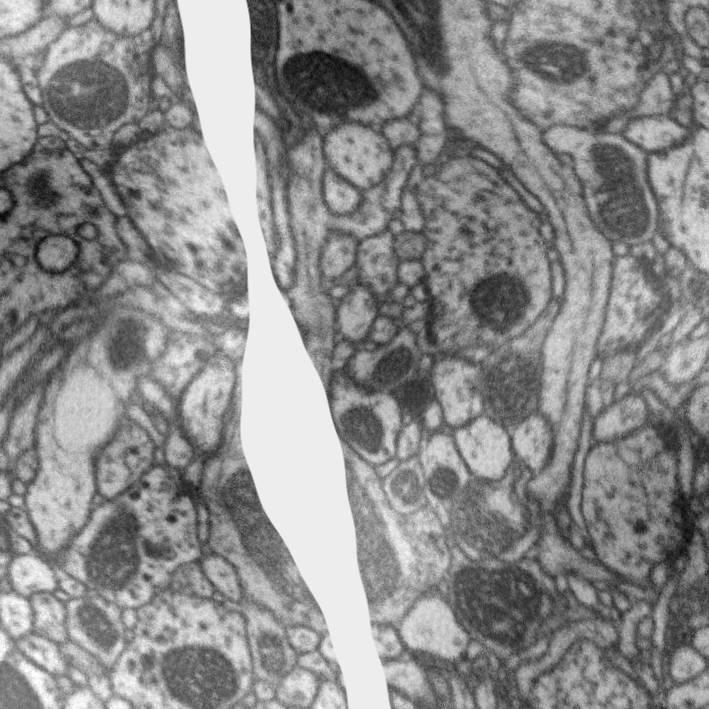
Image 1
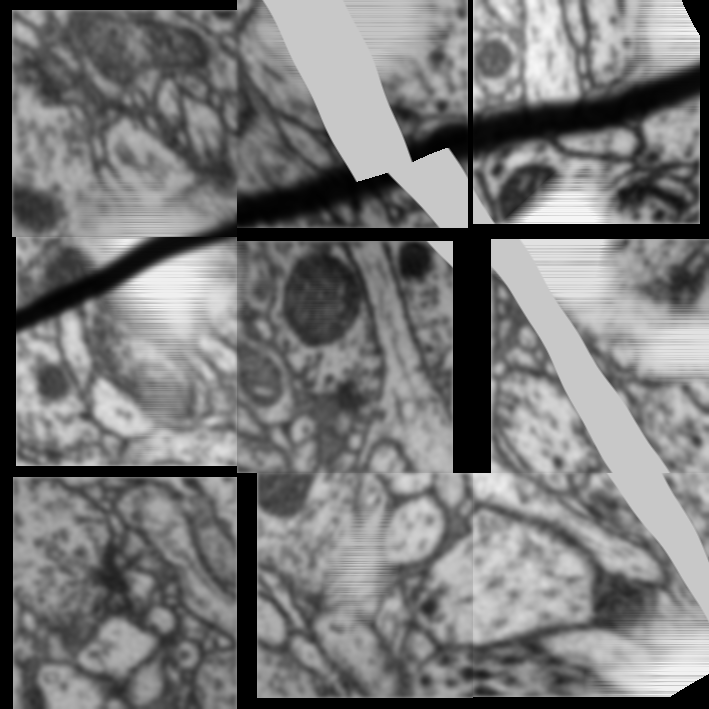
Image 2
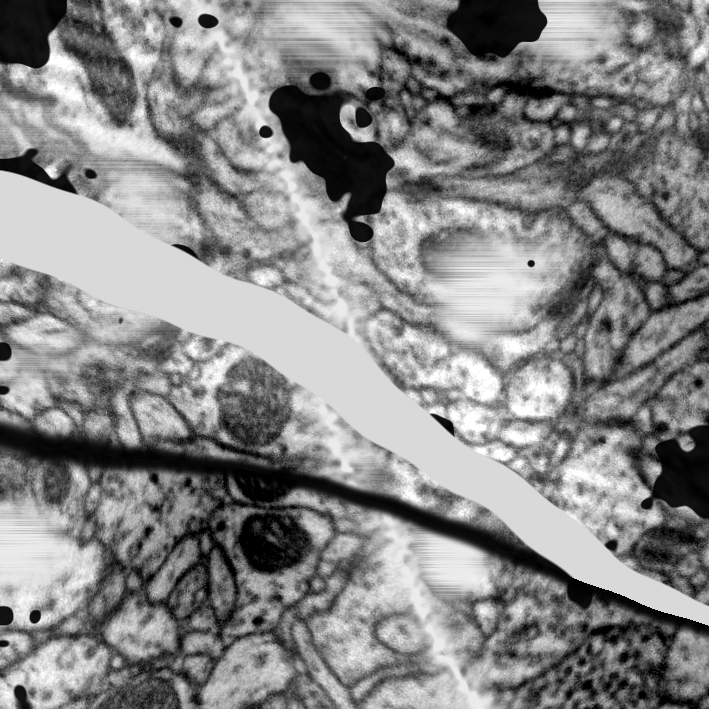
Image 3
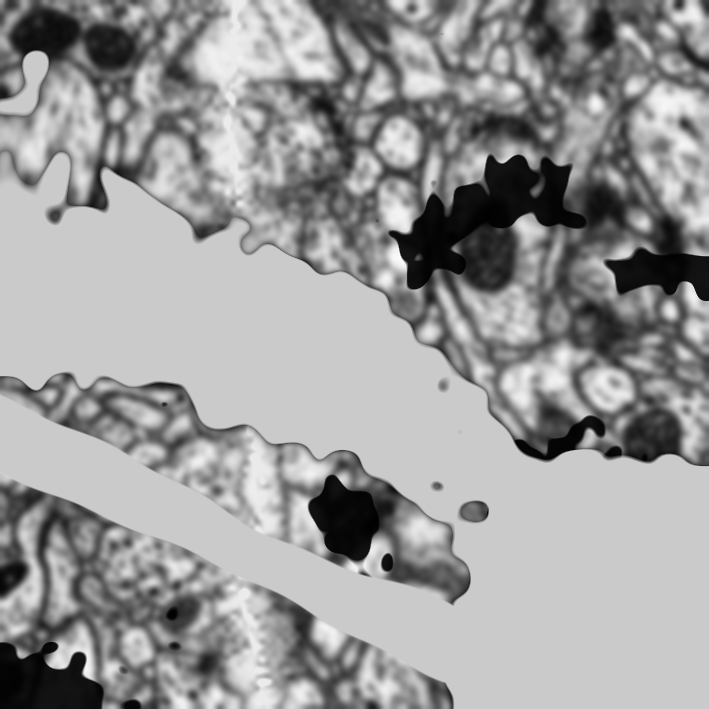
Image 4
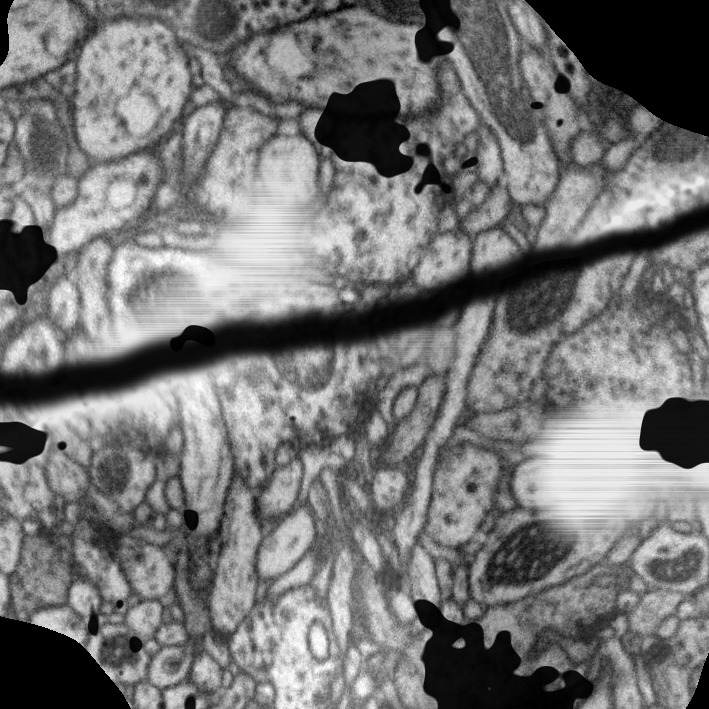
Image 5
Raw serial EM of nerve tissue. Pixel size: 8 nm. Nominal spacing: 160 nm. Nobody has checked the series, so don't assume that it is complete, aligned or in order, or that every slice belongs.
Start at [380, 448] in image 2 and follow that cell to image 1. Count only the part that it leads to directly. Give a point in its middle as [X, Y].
[358, 311]

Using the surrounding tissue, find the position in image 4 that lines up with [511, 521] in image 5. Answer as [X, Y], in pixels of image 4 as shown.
[619, 425]

